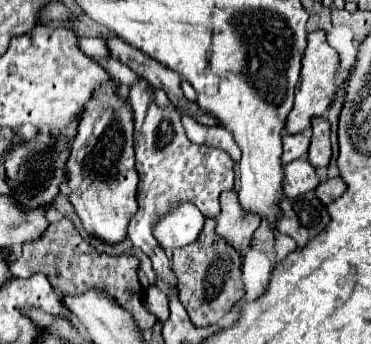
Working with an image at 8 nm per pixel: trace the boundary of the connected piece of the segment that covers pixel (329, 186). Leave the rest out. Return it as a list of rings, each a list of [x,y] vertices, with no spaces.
[[[333,177],[333,179],[327,179],[325,183],[319,183],[317,189],[315,189],[315,195],[319,197],[319,201],[323,205],[327,205],[329,201],[333,201],[333,197],[341,195],[345,191],[345,183],[341,177]]]

